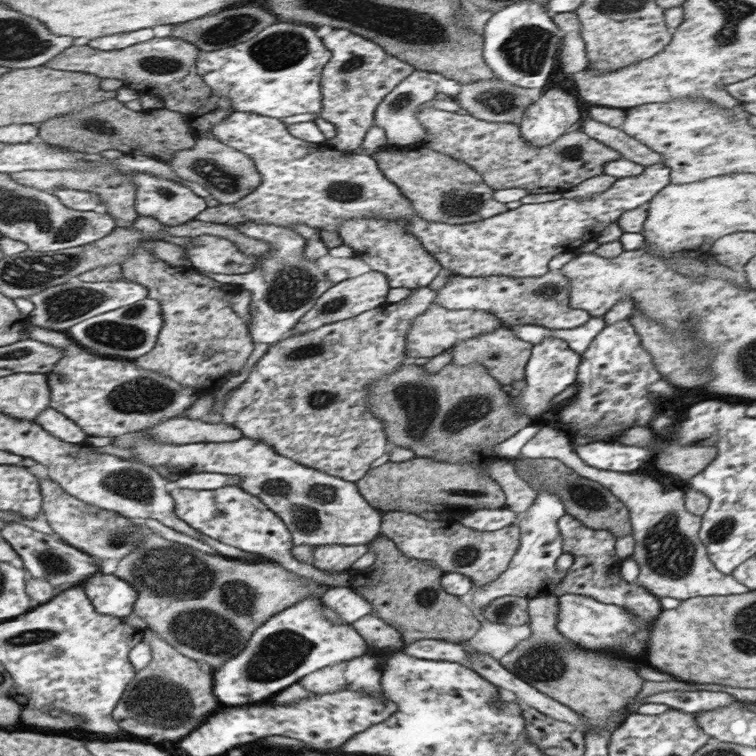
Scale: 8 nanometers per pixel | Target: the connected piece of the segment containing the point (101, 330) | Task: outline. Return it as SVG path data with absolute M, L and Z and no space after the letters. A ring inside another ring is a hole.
M148 298L133 304L132 307L120 308L86 320L72 327L68 334L76 342L98 352L97 356L114 356L116 359L135 361L150 355L157 348L165 324L163 304L160 303L160 300Z

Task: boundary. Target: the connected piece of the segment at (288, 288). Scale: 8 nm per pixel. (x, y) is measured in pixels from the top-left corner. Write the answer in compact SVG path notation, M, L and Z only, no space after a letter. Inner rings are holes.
M240 222L232 227L250 238L272 243L272 250L260 255L256 268L252 270L252 274L260 278L246 278L234 284L252 293L249 306L252 339L259 345L282 342L294 331L296 324L315 307L319 297L327 292L332 284L326 282L326 273L318 268L316 261L308 260L304 256L306 240L296 230L256 222Z

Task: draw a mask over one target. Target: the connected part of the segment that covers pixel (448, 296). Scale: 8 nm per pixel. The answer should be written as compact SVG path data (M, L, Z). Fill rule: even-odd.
M560 269L540 277L450 275L446 285L442 285L437 293L437 306L452 311L483 311L500 320L502 327L533 325L552 330L568 330L582 327L592 320L590 313L572 308L571 280Z

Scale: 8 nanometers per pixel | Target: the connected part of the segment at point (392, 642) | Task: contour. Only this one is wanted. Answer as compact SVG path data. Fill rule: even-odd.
M371 614L362 616L351 624L367 641L367 647L394 651L400 650L405 645L402 634L396 628Z

